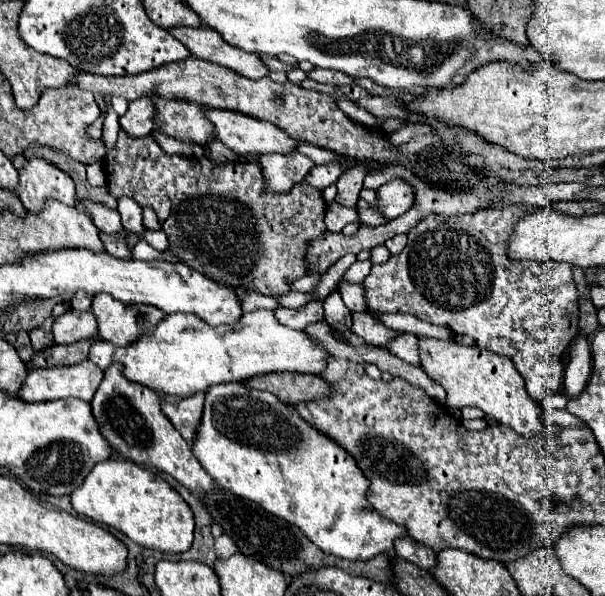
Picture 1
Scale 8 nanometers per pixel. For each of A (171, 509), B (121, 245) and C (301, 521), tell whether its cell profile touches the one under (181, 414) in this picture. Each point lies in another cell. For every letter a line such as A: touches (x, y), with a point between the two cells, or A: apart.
A: apart
B: apart
C: touches (199, 420)

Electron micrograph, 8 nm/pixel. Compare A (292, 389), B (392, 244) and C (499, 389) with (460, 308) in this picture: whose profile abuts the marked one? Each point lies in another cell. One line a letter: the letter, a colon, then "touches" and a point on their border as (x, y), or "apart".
A: apart
B: touches (402, 248)
C: touches (516, 369)

